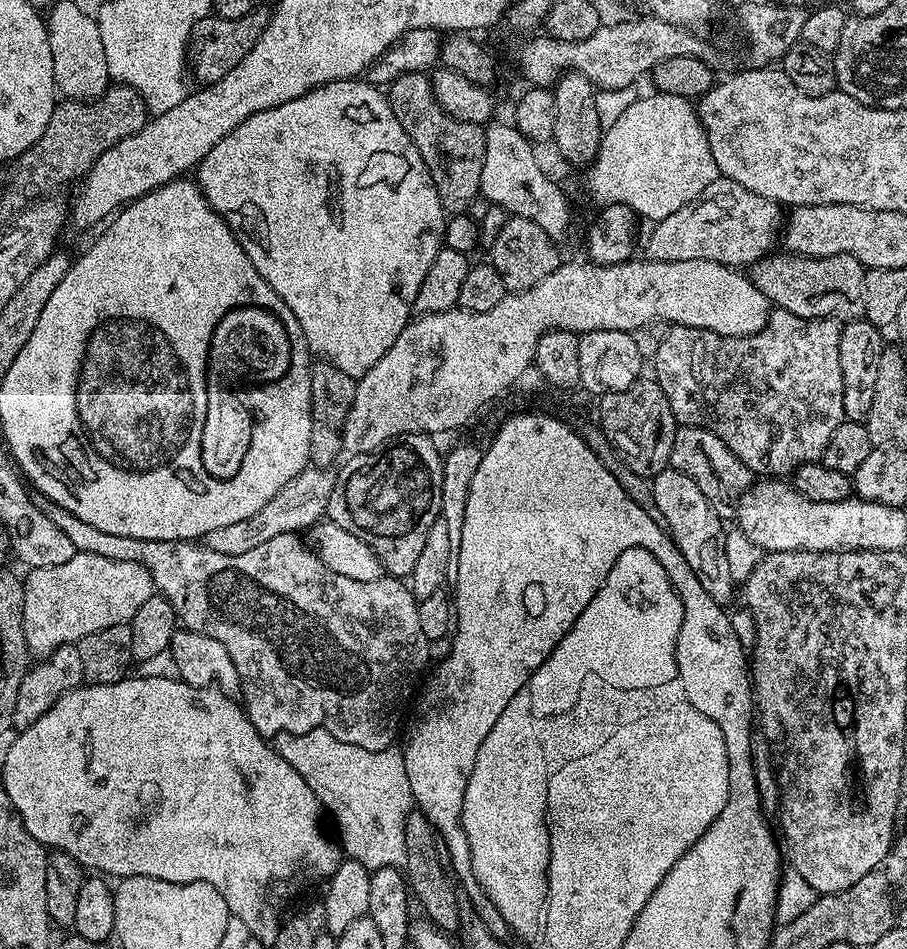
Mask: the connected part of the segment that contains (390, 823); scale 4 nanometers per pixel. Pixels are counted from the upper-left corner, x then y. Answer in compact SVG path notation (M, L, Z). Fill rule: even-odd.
M315 728L302 734L290 734L279 732L274 738L276 753L302 778L306 778L306 786L314 790L314 794L320 800L321 809L332 815L336 823L335 835L342 849L343 855L350 860L362 862L369 870L380 867L394 867L403 869L406 862L406 811L408 803L413 798L410 790L410 778L406 778L406 762L403 751L393 746L381 752L362 750L362 746L350 746L346 742L338 742L334 734L330 734L325 728Z

